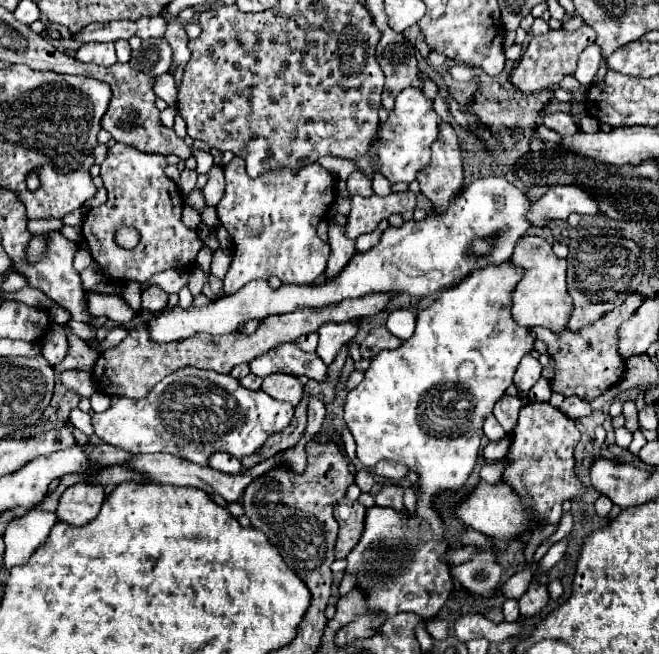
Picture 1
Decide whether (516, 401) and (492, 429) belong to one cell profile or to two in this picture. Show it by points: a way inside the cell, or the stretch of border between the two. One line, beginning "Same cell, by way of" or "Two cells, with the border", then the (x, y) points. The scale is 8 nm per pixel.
Two cells, with the border (493, 413), (494, 416), (496, 416), (496, 418), (499, 420), (499, 423), (502, 425), (502, 428), (505, 430), (505, 433)

